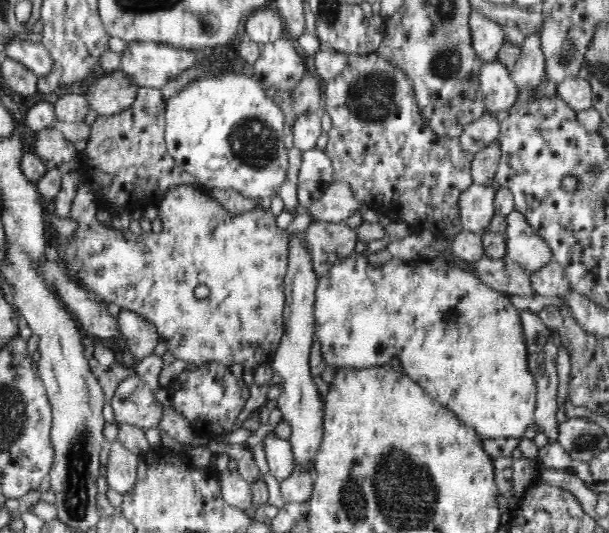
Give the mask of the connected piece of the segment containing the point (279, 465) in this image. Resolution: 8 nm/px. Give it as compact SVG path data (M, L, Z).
M270 433L263 438L267 464L273 477L278 481L285 480L294 471L295 461L291 452L291 443Z

